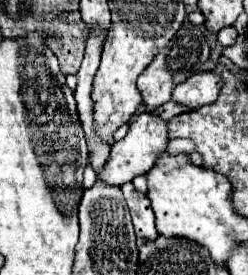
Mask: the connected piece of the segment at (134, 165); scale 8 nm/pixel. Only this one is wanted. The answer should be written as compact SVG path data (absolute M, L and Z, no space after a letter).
M148 112L138 114L130 124L128 134L122 140L112 144L110 158L106 160L106 166L102 168L100 174L102 182L106 182L108 186L122 186L126 182L132 182L136 176L146 174L154 166L156 158L166 150L166 146L168 146L166 122L158 114L148 114Z

